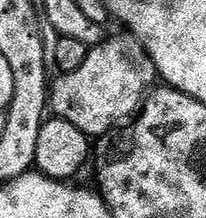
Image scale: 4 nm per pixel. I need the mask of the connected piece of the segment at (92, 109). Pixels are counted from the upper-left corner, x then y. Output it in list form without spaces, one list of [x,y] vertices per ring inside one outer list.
[[[131,33],[109,34],[104,42],[91,48],[78,69],[53,78],[48,93],[47,110],[55,118],[70,121],[89,137],[104,135],[111,127],[119,128],[139,115],[144,100],[157,86],[154,61],[139,39]]]

